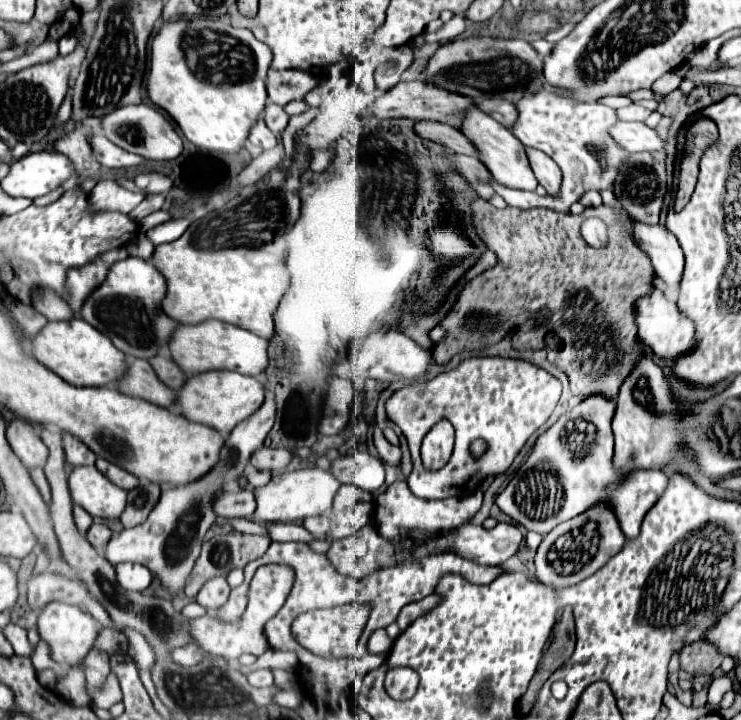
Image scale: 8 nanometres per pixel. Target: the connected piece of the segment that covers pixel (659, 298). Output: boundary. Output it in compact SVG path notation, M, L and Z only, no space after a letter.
M661 284L653 286L649 296L641 296L635 302L635 322L637 322L637 336L643 344L647 344L659 358L673 360L681 352L689 352L693 346L693 322L677 312L677 300L665 298Z

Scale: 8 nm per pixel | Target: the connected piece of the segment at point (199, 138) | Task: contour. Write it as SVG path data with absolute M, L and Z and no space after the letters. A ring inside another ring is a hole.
M181 18L165 22L153 36L149 60L149 100L177 122L191 144L221 152L239 152L243 148L253 120L263 116L267 102L265 80L271 52L265 44L249 30L233 28L227 18Z

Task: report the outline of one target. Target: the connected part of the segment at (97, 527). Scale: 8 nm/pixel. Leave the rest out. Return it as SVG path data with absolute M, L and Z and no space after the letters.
M93 524L91 528L89 528L89 532L87 532L87 540L91 542L91 546L103 556L103 552L105 552L105 546L107 546L107 542L111 540L111 530L105 526L105 524Z

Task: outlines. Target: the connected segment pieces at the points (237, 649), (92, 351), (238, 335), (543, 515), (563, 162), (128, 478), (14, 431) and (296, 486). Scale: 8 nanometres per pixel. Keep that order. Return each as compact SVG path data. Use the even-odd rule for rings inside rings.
M275 564L261 566L251 580L249 604L247 604L243 616L235 622L223 622L213 614L205 614L205 616L195 618L195 620L185 620L189 634L193 636L193 642L183 646L183 648L177 648L173 652L173 660L181 666L193 666L193 664L201 662L201 656L225 656L227 660L237 660L245 652L261 656L269 648L267 638L263 634L263 626L285 602L285 596L289 594L289 588L291 588L291 582L293 582L293 570L291 568L275 566Z
M77 316L69 322L47 322L33 338L31 354L73 386L107 386L109 382L117 382L127 368L125 354L117 350L107 336L101 336L97 328Z
M205 320L193 326L179 324L173 340L169 342L169 352L173 362L177 362L187 376L207 370L235 370L247 376L259 376L269 362L267 344L269 342L265 338L259 338L249 330L237 328L221 320Z
M589 394L577 404L577 408L563 414L547 432L543 432L537 438L527 462L517 470L507 488L497 496L495 504L499 506L499 510L511 516L515 522L523 524L527 530L535 530L545 536L557 524L571 520L587 512L595 504L603 502L615 512L625 538L627 540L637 538L645 514L659 500L661 490L665 490L667 476L661 470L643 470L643 468L633 470L627 476L617 476L619 472L613 466L613 432L611 432L613 414L615 414L615 400L605 398L603 394ZM535 448L559 448L561 456L559 458L535 456ZM547 480L559 480L563 488L563 504L559 506L557 512L555 504L551 502L553 496L547 498Z
M545 90L533 96L523 96L519 102L515 102L515 108L519 116L517 116L517 122L511 126L511 132L525 146L539 148L545 154L549 154L559 164L563 172L563 180L555 196L553 194L539 196L537 192L523 192L523 190L501 186L495 180L489 182L489 186L509 206L515 206L515 208L539 208L541 206L541 208L549 208L555 212L569 212L569 206L579 200L581 192L613 188L613 180L617 178L617 168L623 156L627 156L607 136L607 130L617 122L613 108L597 104L597 102L573 100L571 96L559 96L553 92L545 92Z
M103 458L97 460L97 468L99 468L99 472L105 474L115 486L119 486L119 488L123 488L123 490L133 490L133 488L139 484L139 480L137 480L133 474L125 472L123 468L119 468L119 466L115 466L115 464L103 460Z
M11 418L7 426L7 440L13 452L27 468L45 466L45 460L49 458L47 446L43 444L43 440L39 438L39 434L29 422L25 422L23 418Z
M317 466L273 476L265 486L255 488L257 508L255 508L255 512L253 512L253 516L249 520L259 522L259 524L301 522L307 516L323 514L325 510L331 508L333 496L337 494L339 486L341 486L341 482L329 470L321 470Z

